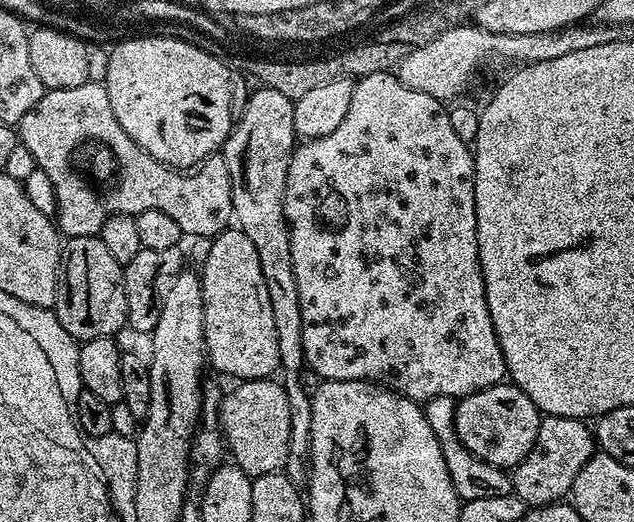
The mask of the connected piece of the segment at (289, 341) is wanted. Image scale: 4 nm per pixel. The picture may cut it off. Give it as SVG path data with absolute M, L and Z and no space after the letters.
M258 86L247 95L246 97L246 107L243 108L241 116L238 117L235 126L232 131L230 131L230 136L226 140L226 143L222 145L220 149L220 154L224 158L224 162L228 162L228 174L232 178L232 210L234 211L234 218L233 223L237 226L237 228L243 232L244 234L248 234L249 240L252 241L252 246L256 246L256 255L260 258L260 270L264 270L264 286L268 286L268 298L272 302L272 322L276 325L276 346L280 346L280 358L278 359L278 363L280 365L281 371L284 373L286 371L286 380L284 379L284 387L286 389L286 397L288 398L288 426L290 429L288 430L288 458L286 459L286 467L284 469L286 476L294 483L295 486L299 490L305 489L307 485L310 483L310 451L312 450L312 406L310 405L312 396L311 393L308 391L306 392L306 388L302 385L302 368L304 372L304 365L306 364L306 355L304 354L304 346L302 345L302 319L300 318L300 296L299 291L296 290L296 274L292 274L292 248L290 246L290 225L286 223L286 211L284 210L284 198L286 197L286 183L288 182L288 166L290 165L290 155L294 153L296 147L296 133L294 131L294 101L289 100L288 98L284 98L284 94L280 94L280 90L272 90L271 88L265 86Z

